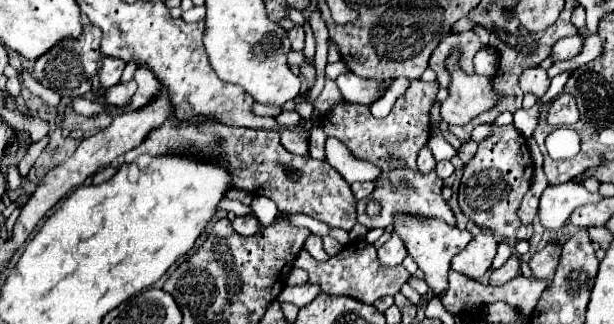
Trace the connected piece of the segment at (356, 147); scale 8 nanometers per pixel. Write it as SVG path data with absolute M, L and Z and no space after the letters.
M413 80L407 94L401 96L395 102L391 114L381 120L373 118L369 108L359 104L339 104L321 118L321 124L327 136L333 136L339 142L343 142L353 152L353 156L361 160L369 160L383 170L383 176L379 178L381 186L371 194L371 198L377 200L383 210L375 218L371 218L365 214L365 200L361 200L357 204L359 224L367 228L387 228L391 226L391 210L415 210L417 214L423 214L423 216L441 218L451 226L455 224L455 216L449 204L441 198L443 182L437 178L435 172L431 174L417 172L417 164L415 164L419 150L429 140L429 132L431 132L429 108L435 100L437 90L439 88L435 86L435 82Z

